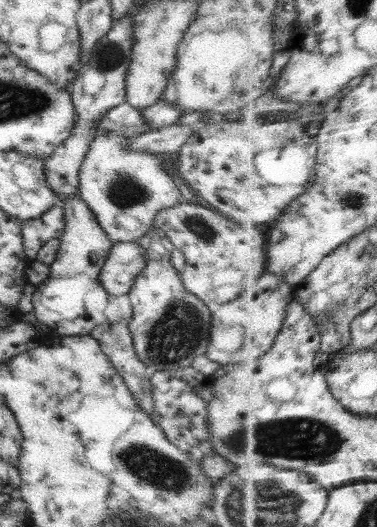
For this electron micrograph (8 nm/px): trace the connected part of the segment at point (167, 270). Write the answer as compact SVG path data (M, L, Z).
M152 228L136 242L146 252L146 263L128 292L132 306L128 329L135 352L150 372L186 368L192 364L195 356L206 354L211 326L209 305L201 302L185 288L181 277L169 261L174 246L167 236Z

